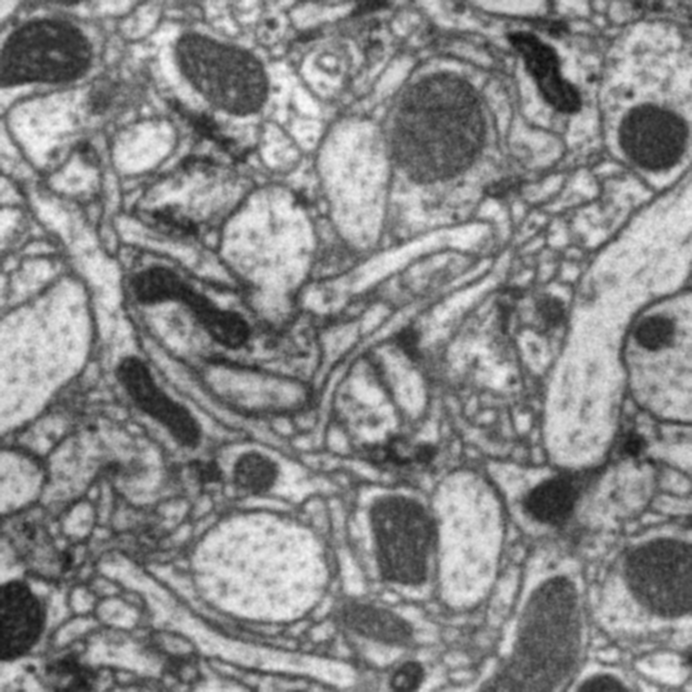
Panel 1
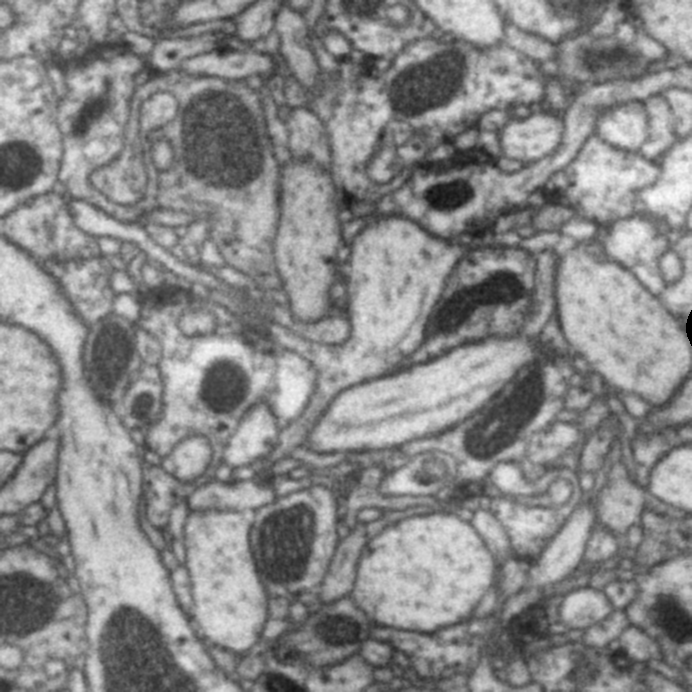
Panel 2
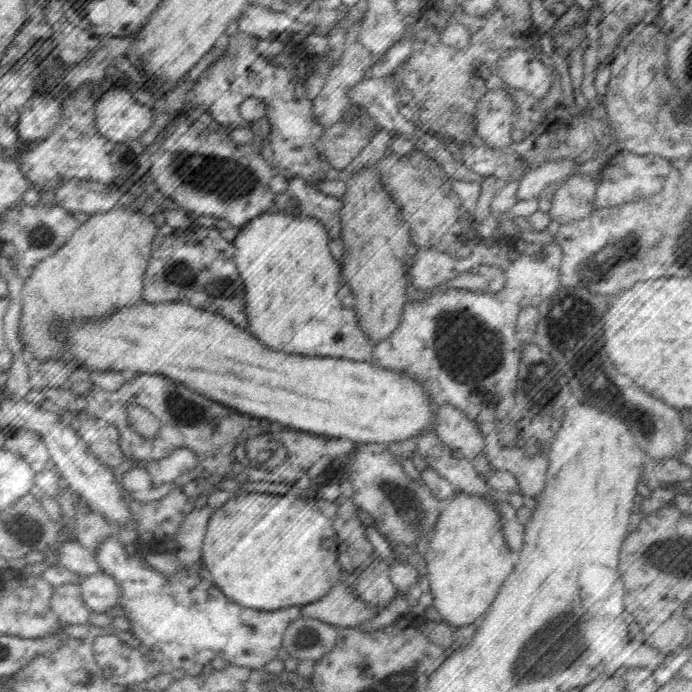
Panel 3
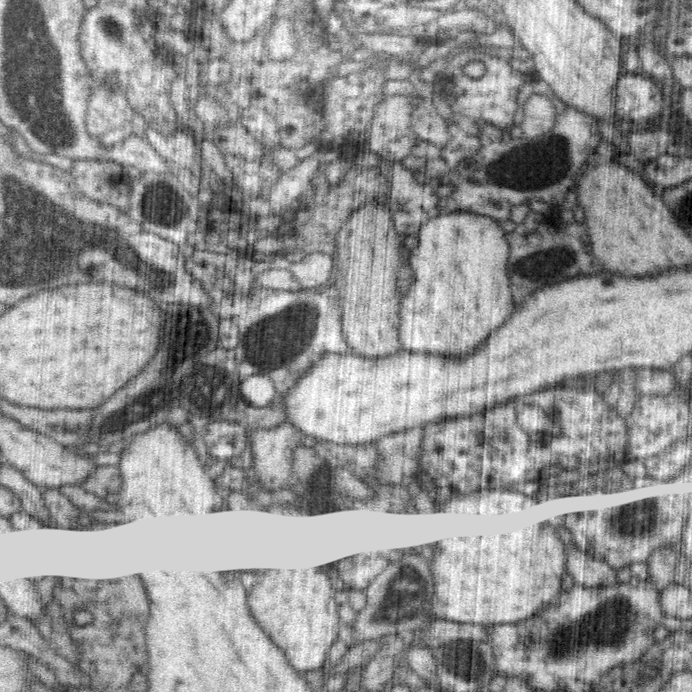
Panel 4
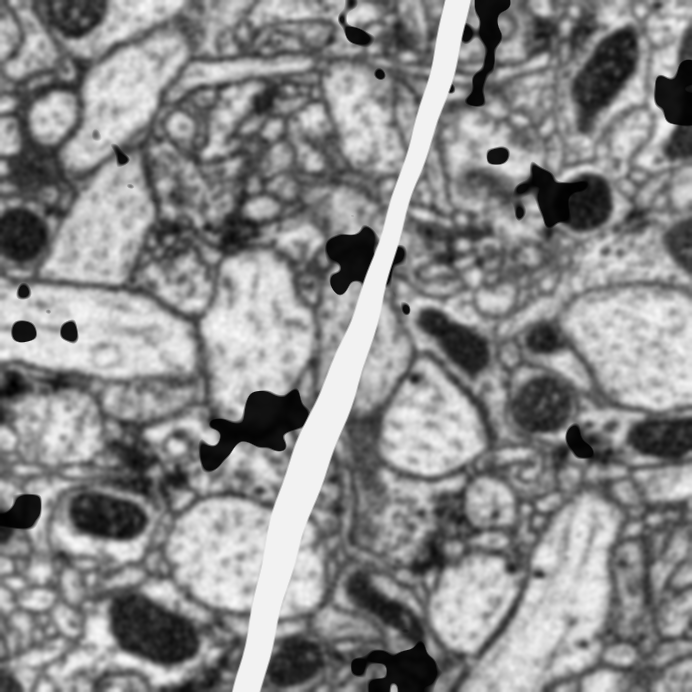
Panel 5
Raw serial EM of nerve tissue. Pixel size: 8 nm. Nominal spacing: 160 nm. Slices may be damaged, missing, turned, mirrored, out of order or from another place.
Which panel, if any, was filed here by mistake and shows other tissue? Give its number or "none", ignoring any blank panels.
none

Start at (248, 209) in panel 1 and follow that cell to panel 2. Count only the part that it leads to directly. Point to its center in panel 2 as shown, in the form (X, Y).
(396, 273)

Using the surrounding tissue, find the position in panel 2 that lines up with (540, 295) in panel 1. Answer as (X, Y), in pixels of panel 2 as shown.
(128, 319)

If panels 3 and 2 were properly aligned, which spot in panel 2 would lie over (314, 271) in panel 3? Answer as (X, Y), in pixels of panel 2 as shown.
(367, 295)

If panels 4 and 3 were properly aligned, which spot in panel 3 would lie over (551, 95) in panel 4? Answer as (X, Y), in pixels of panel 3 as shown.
(186, 105)

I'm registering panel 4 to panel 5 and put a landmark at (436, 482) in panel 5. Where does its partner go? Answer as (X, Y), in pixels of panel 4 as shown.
(316, 454)

